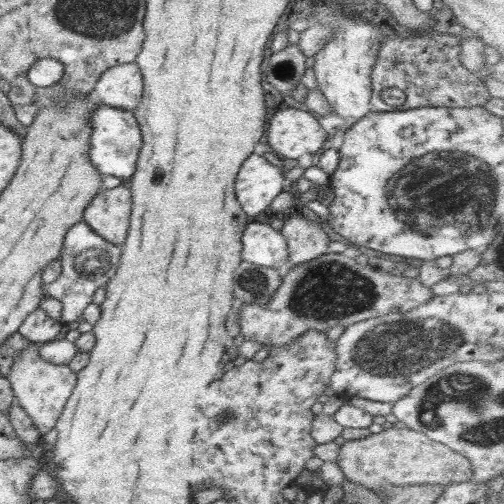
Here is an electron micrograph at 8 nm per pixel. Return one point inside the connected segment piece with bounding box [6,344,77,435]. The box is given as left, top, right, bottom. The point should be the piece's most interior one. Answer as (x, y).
(41, 388)

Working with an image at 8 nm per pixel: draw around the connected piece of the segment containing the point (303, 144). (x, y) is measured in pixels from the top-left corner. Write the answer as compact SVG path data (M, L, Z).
M287 108L276 112L268 124L266 136L268 136L268 144L284 161L289 159L298 160L302 154L314 154L322 148L328 138L326 131L318 123L316 117L308 110L303 111L296 108Z

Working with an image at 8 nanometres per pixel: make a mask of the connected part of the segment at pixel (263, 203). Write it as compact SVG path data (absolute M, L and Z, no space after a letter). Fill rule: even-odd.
M256 153L242 163L235 182L236 199L249 218L265 213L274 198L287 188L284 171Z

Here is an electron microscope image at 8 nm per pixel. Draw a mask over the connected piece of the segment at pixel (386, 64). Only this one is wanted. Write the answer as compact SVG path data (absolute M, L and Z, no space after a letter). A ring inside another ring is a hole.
M434 31L413 32L412 35L400 37L382 36L378 45L376 62L370 75L374 111L401 111L422 107L483 107L491 97L485 82L478 74L466 69L459 62L461 50L459 39L452 33ZM386 88L400 88L406 94L406 101L399 106L391 107L384 103L380 92Z

